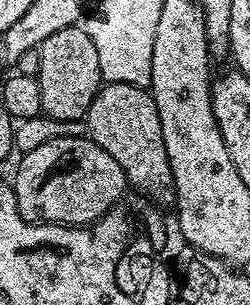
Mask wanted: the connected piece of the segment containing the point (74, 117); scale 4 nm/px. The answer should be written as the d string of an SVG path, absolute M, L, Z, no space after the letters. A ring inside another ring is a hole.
M77 25L58 29L58 33L46 37L40 48L40 88L42 89L42 112L49 119L66 121L69 125L83 120L91 102L100 91L102 80L98 65L98 49L90 41L88 32Z

